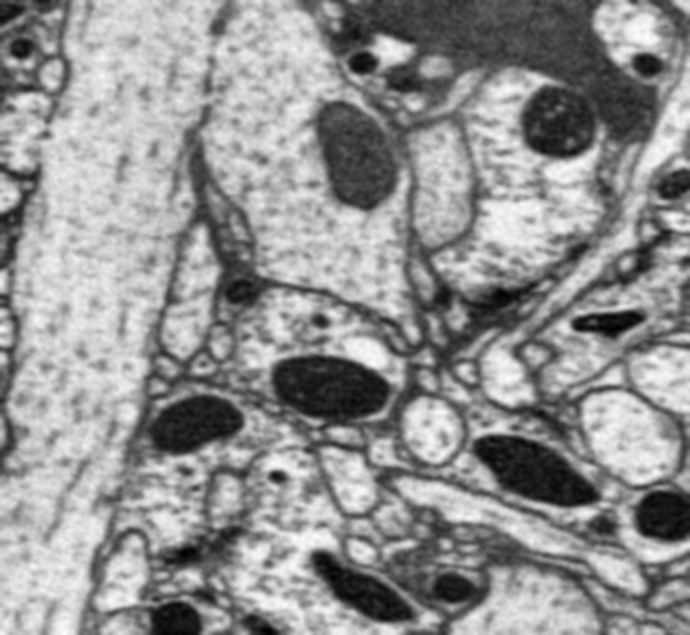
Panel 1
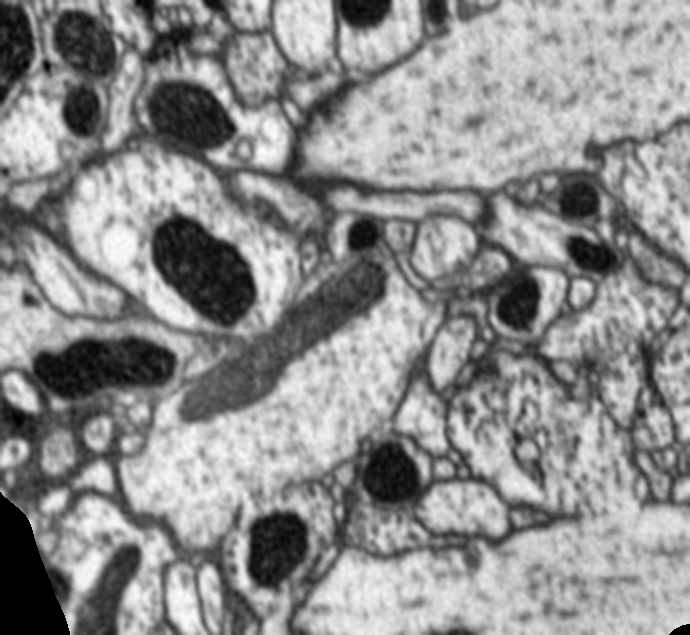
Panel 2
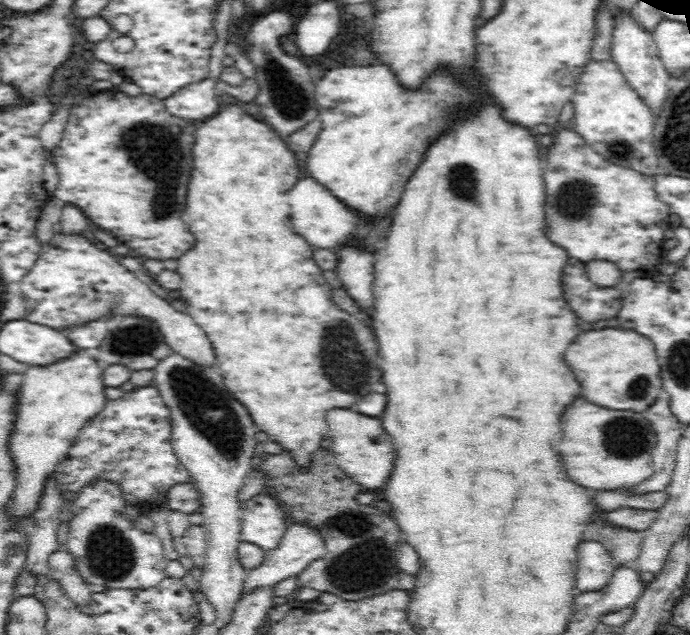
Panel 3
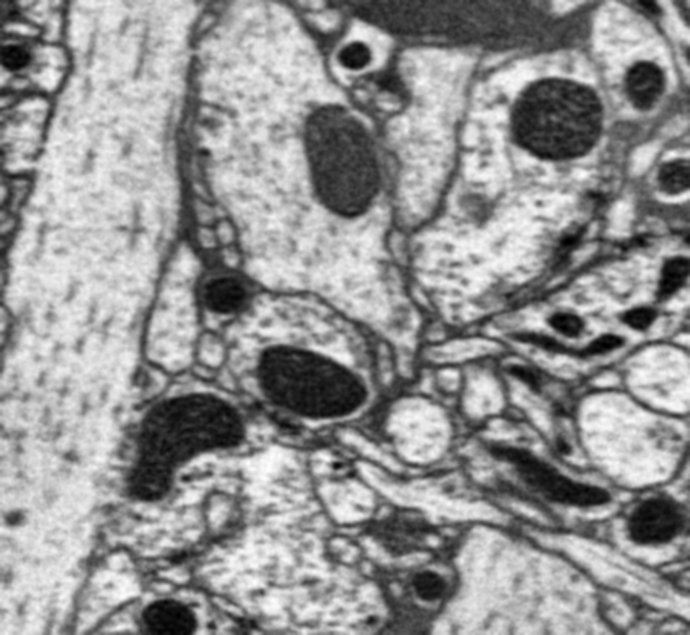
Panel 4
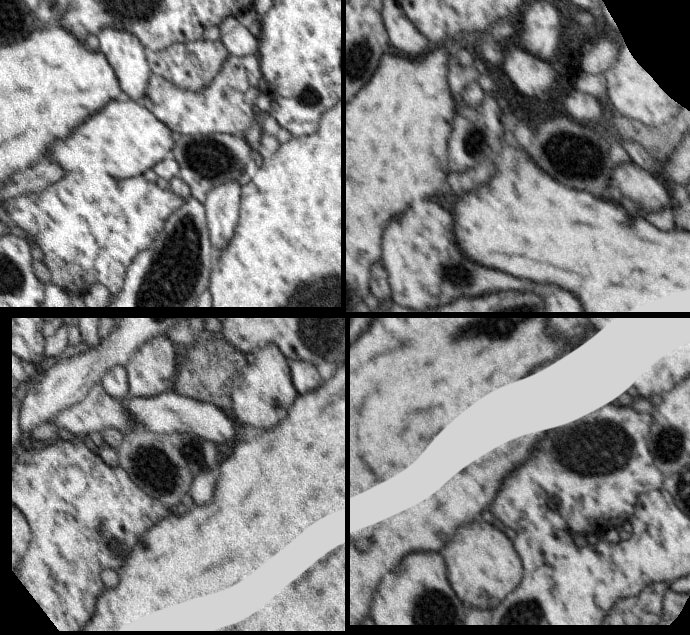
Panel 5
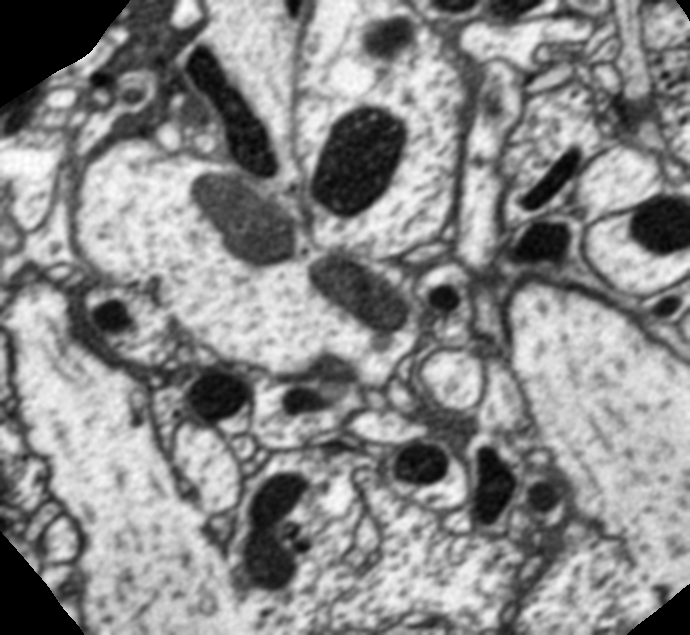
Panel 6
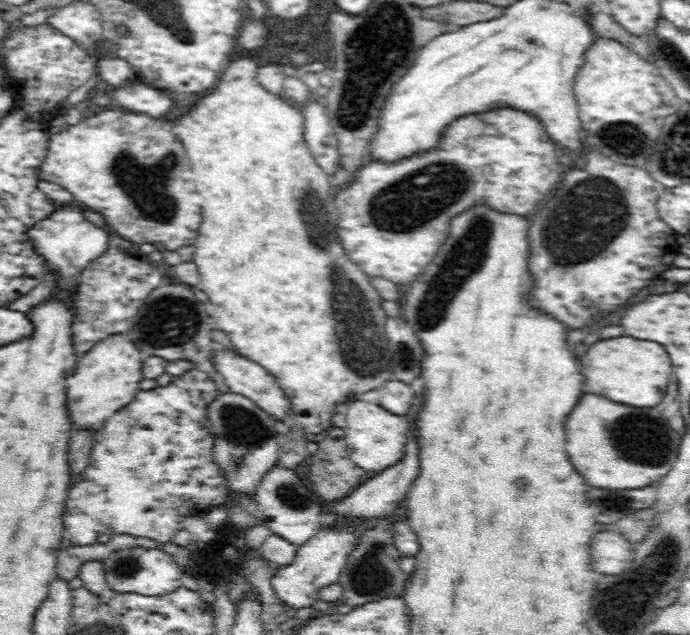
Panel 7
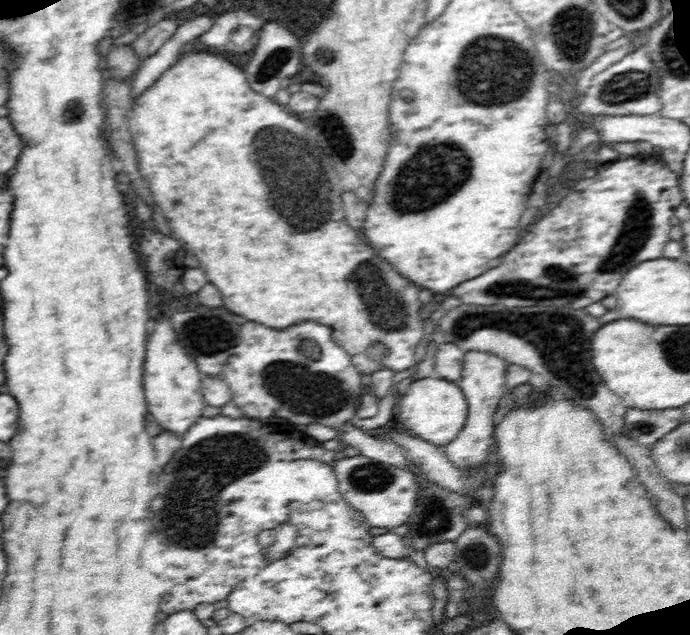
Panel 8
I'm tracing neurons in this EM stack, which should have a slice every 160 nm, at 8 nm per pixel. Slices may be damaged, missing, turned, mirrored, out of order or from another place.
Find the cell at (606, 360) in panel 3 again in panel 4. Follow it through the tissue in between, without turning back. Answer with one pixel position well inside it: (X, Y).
(661, 376)

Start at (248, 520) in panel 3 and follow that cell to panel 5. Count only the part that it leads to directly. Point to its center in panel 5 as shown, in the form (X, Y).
(151, 368)

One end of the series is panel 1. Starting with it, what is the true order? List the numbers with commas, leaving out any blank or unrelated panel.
1, 4, 8, 6, 2, 7, 5, 3

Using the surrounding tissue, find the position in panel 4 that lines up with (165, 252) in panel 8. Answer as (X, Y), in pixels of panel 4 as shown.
(188, 207)

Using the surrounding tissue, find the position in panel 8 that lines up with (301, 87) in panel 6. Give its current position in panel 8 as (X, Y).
(390, 87)

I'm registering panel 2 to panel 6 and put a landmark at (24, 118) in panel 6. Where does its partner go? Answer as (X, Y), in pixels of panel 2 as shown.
(53, 557)

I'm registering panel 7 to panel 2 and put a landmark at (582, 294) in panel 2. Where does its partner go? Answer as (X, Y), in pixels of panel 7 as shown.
(293, 550)

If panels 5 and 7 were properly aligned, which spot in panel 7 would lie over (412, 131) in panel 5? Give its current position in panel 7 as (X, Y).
(259, 157)

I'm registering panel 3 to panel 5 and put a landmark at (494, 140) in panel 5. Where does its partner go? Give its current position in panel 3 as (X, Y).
(317, 98)

